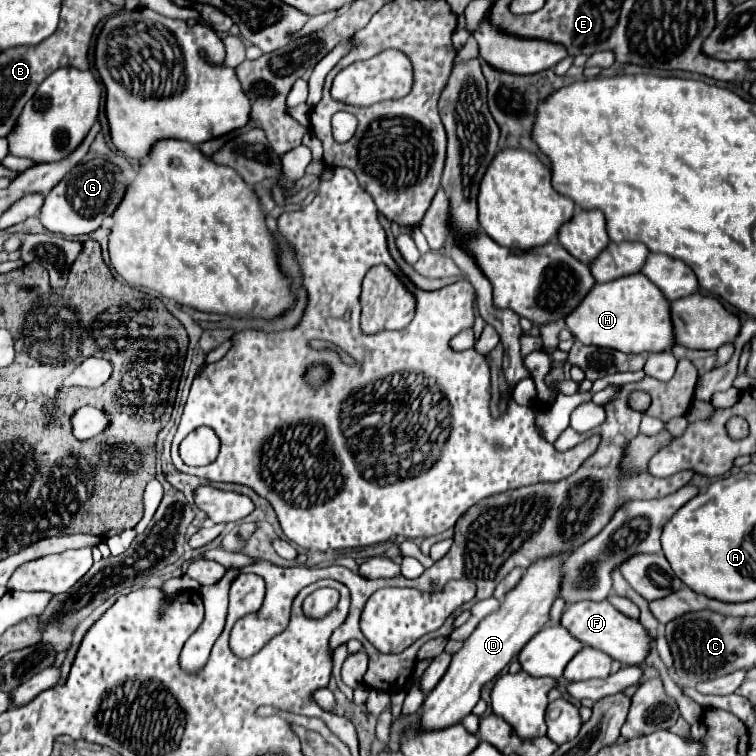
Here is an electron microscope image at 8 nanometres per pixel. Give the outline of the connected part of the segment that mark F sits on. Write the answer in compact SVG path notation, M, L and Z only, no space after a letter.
M582 601L582 603L568 605L562 613L560 625L566 627L582 643L608 653L610 657L618 659L620 663L632 663L632 665L644 663L646 655L650 653L652 645L656 643L656 639L644 629L644 625L638 619L632 619L632 617L620 613L608 601Z

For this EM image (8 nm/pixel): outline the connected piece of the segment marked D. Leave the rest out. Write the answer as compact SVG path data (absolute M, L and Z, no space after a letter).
M540 559L536 565L528 567L522 581L506 595L500 609L478 623L476 631L464 641L464 647L452 655L450 667L438 685L426 695L420 719L416 723L418 731L440 731L460 723L478 703L480 689L494 679L514 655L548 623L548 611L556 599L560 585L560 559Z

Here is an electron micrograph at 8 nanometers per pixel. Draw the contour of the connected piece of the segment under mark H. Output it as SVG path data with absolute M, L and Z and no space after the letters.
M636 273L612 283L596 283L584 303L566 319L572 335L584 345L608 347L622 353L664 353L676 345L670 301L646 275Z

